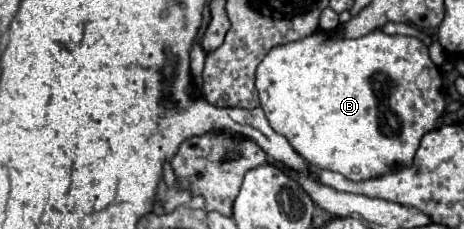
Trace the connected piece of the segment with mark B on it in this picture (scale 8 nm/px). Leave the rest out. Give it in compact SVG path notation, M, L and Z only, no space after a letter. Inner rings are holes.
M374 30L362 38L354 38L354 40L344 40L344 38L326 38L324 32L316 32L314 36L308 36L304 40L298 40L298 42L292 42L292 44L282 44L282 46L276 46L272 48L266 58L260 62L258 70L256 70L256 90L260 94L260 106L270 122L270 126L282 134L290 146L308 162L308 164L314 164L318 168L326 168L326 170L334 170L334 172L340 172L344 178L348 180L354 180L354 182L362 182L362 180L370 180L370 178L378 178L378 176L386 176L390 172L394 172L396 166L412 166L414 164L414 156L416 156L416 150L420 148L420 140L424 134L428 134L438 116L444 112L446 108L446 92L442 90L444 88L444 76L442 72L438 70L438 66L434 66L434 62L430 60L430 54L428 54L428 48L418 40L418 38L412 38L412 36L388 36L384 34L382 30ZM424 76L424 92L420 90L418 86L418 78Z

